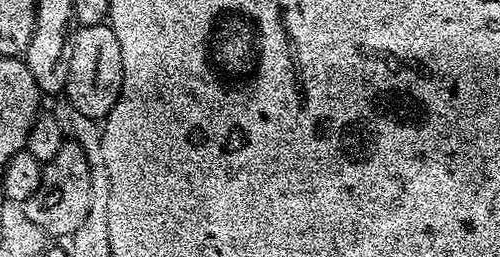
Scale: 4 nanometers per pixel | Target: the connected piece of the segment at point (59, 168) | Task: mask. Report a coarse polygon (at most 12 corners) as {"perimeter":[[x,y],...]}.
{"perimeter":[[73,141],[42,167],[24,219],[71,238],[91,207],[90,159]]}

